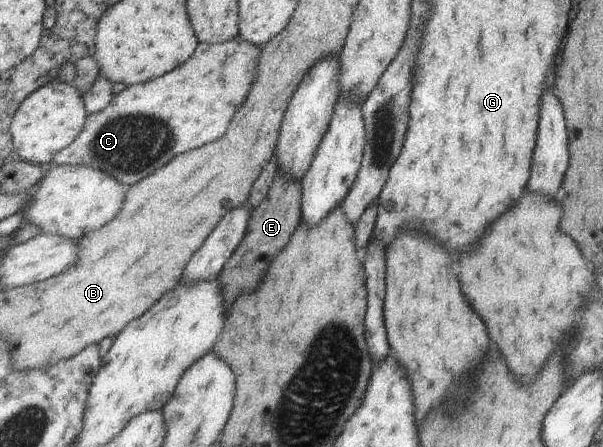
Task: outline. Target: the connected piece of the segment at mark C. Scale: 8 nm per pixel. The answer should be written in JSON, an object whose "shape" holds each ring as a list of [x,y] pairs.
{"shape":[[[239,36],[224,44],[200,43],[195,52],[172,74],[126,87],[107,110],[90,115],[83,134],[55,157],[54,165],[89,167],[132,186],[176,156],[222,138],[248,98],[260,48]]]}

